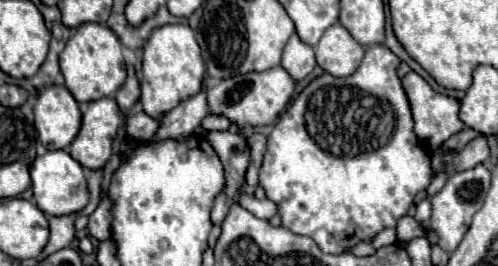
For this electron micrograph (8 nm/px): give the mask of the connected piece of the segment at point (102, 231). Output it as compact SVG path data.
M106 194L94 214L90 214L88 234L96 240L108 240L112 236L112 198Z

